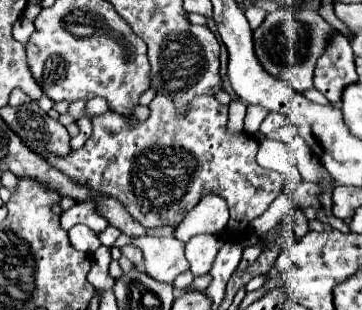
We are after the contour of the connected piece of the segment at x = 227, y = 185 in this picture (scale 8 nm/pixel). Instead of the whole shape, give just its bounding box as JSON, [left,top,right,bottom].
[41,95,285,243]

